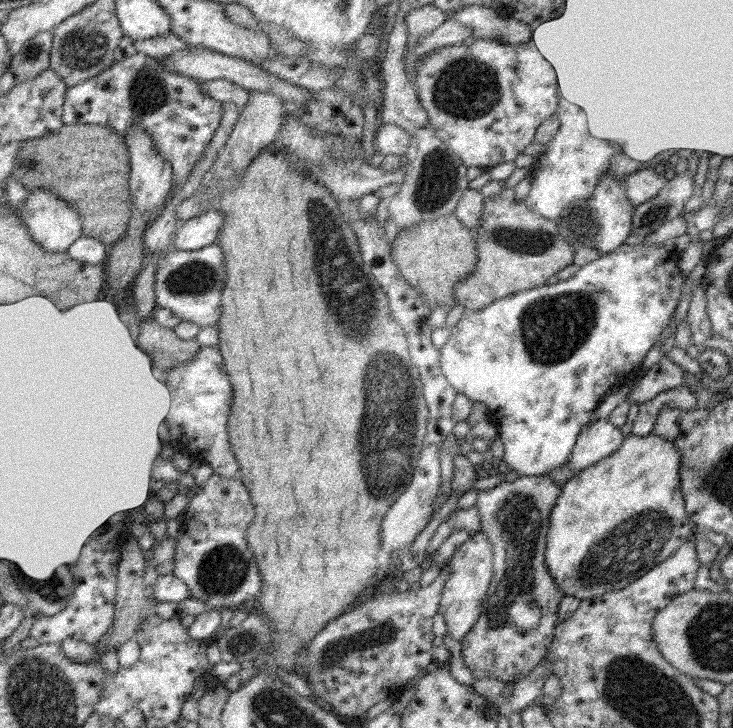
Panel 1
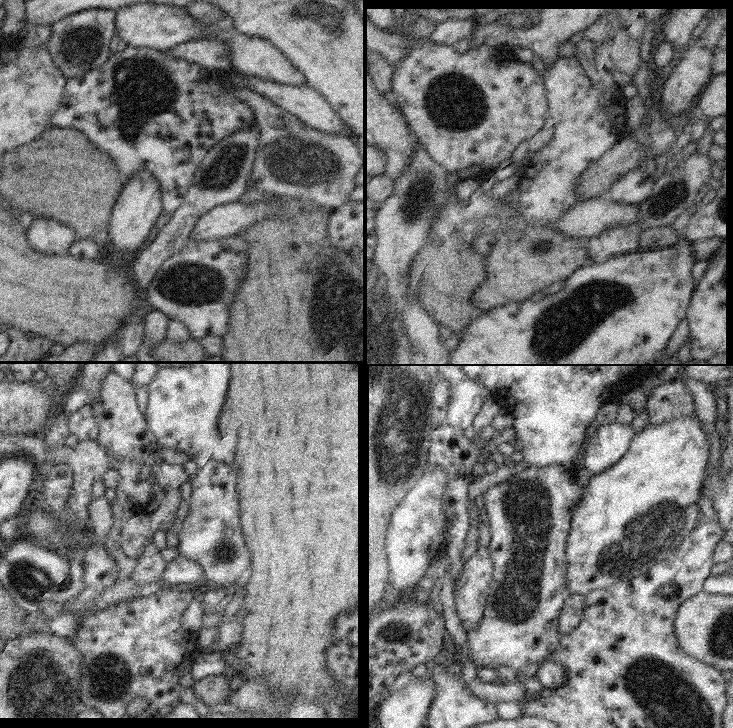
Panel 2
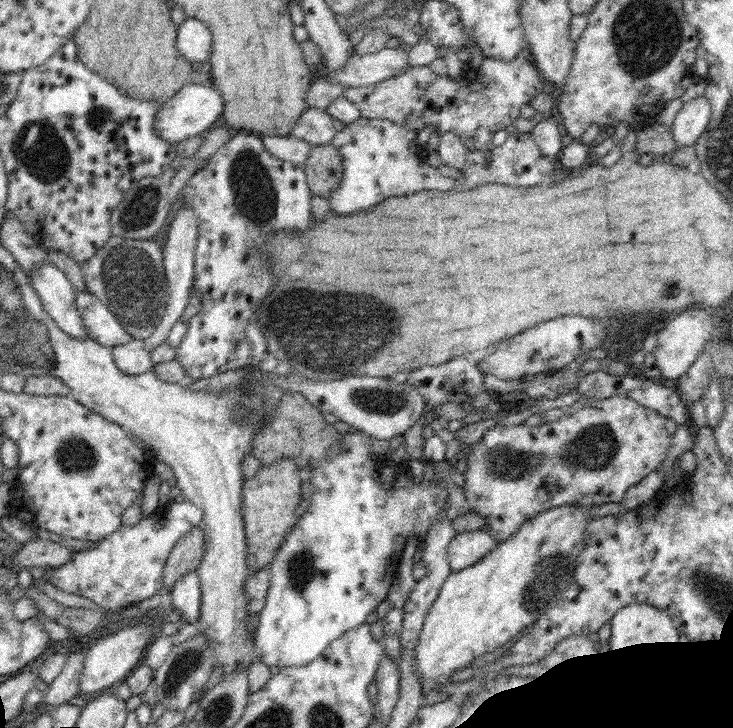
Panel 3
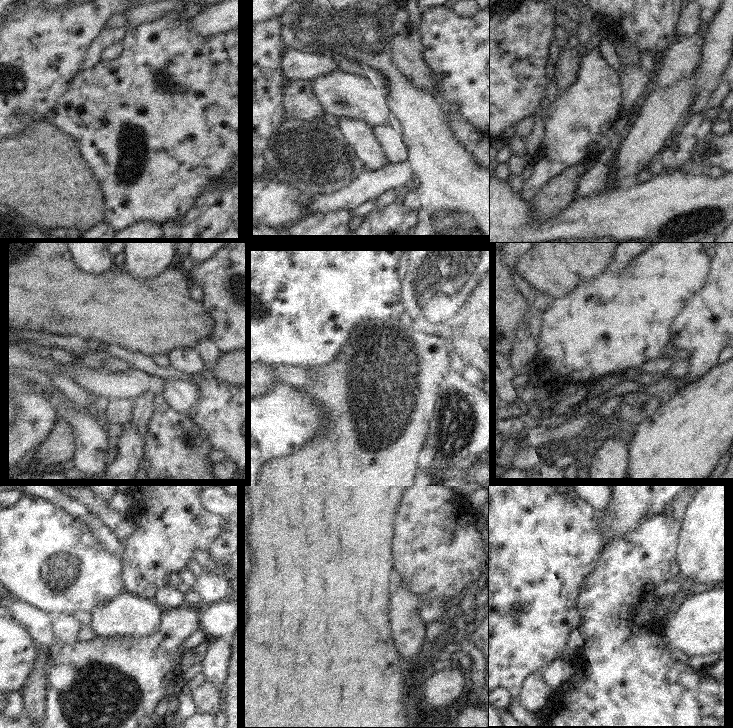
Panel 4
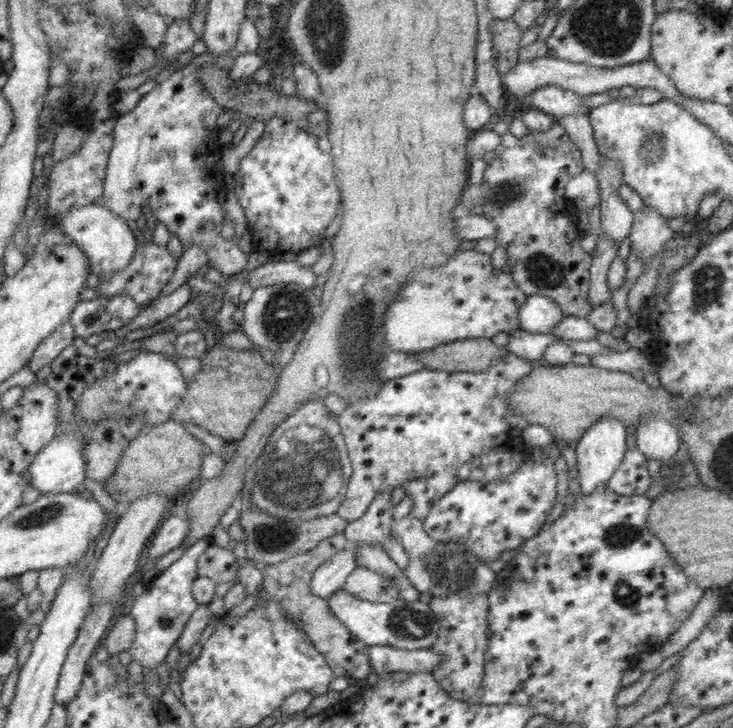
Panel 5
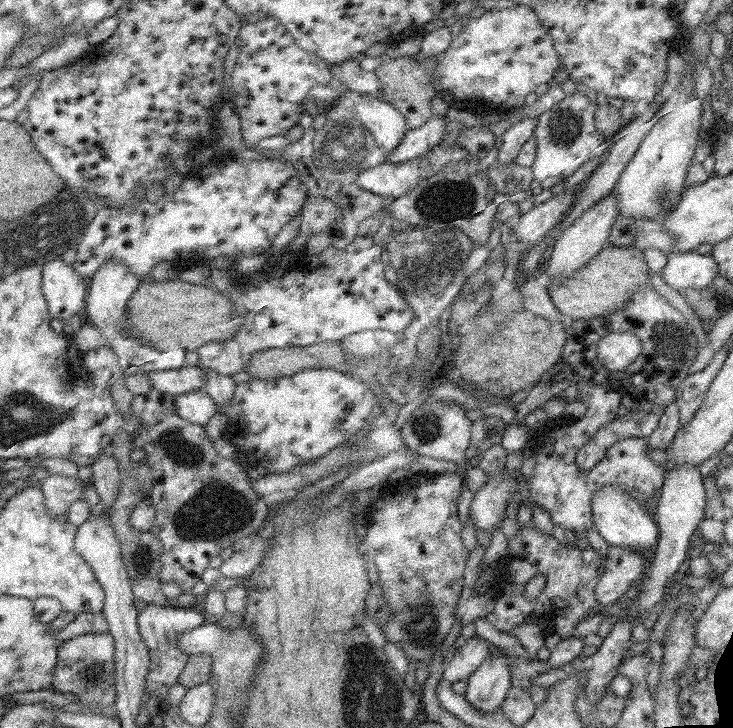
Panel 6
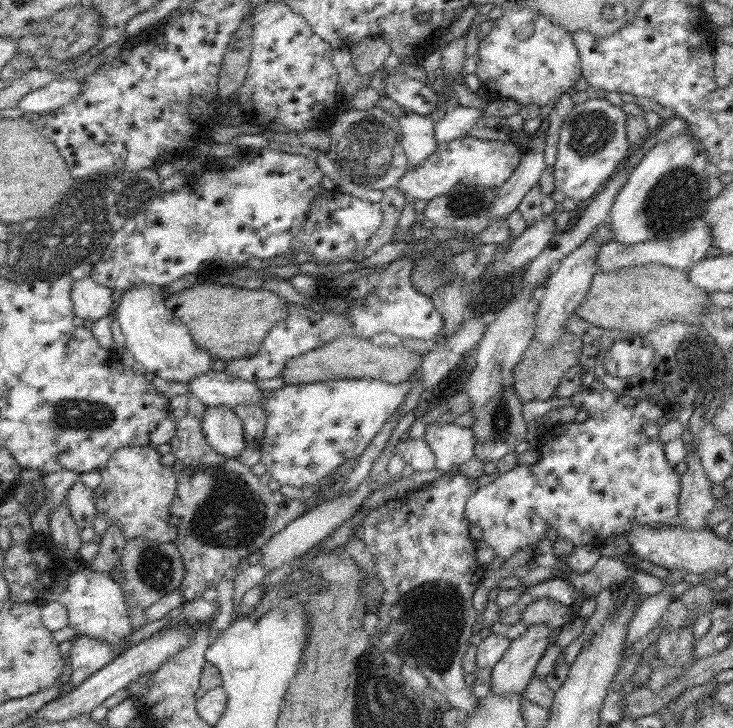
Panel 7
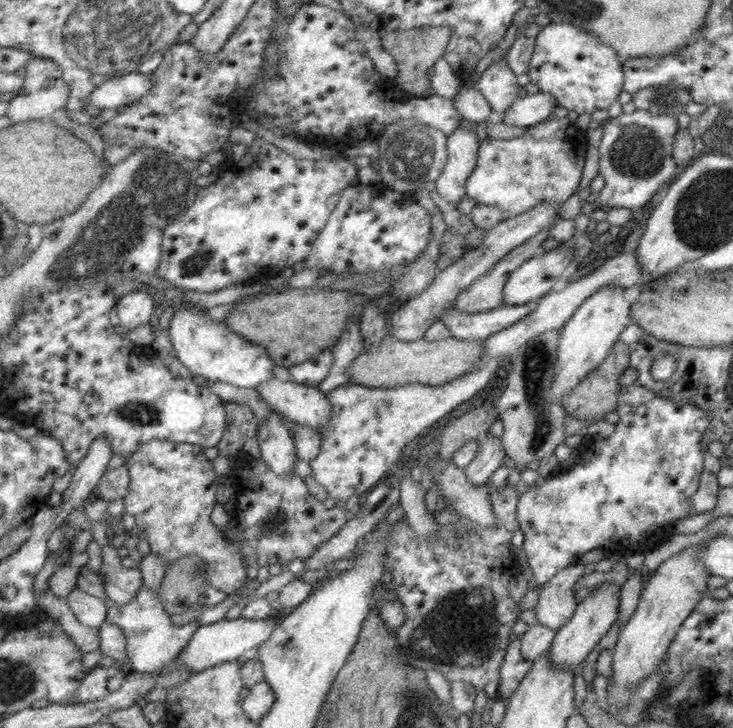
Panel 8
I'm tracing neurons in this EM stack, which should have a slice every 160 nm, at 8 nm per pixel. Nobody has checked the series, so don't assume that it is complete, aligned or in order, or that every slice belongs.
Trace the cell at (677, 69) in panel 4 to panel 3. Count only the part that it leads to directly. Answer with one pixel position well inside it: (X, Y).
(66, 685)

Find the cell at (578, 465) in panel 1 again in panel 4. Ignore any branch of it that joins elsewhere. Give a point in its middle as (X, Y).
(608, 468)

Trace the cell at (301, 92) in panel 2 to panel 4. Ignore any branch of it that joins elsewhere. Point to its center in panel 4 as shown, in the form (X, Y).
(360, 136)

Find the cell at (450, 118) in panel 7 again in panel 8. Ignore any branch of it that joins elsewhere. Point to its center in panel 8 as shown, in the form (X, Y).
(528, 110)

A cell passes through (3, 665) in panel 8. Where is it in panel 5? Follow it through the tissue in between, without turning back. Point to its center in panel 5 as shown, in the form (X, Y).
(700, 53)

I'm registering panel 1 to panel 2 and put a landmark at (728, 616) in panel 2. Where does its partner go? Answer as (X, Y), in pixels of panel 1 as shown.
(720, 621)

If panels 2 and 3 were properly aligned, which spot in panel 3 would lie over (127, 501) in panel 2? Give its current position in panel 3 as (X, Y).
(463, 90)

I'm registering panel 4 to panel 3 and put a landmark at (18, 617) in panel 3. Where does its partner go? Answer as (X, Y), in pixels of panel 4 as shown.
(623, 4)

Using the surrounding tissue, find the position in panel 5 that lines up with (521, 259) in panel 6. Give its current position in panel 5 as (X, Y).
(208, 476)

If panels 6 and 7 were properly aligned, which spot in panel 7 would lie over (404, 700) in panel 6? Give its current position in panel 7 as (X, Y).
(418, 705)

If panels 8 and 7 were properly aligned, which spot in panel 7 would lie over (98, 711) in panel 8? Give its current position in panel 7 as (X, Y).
(62, 712)

